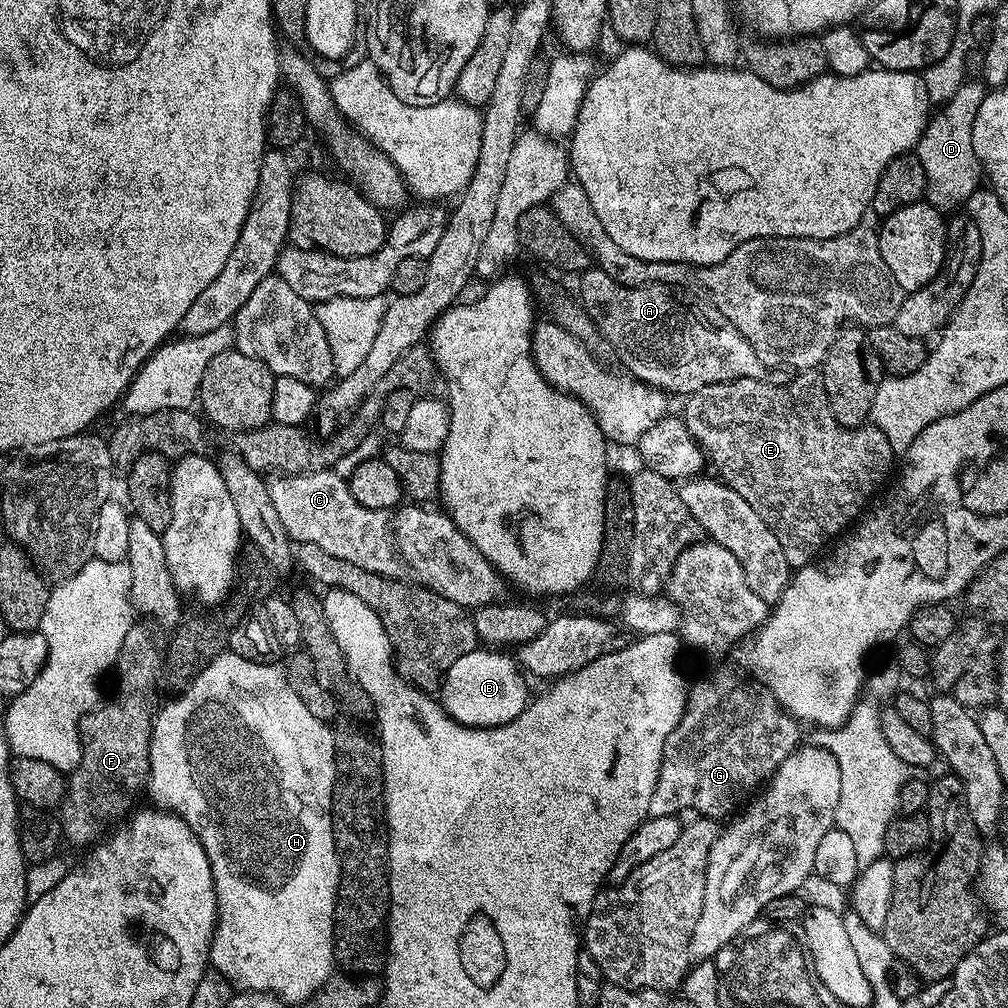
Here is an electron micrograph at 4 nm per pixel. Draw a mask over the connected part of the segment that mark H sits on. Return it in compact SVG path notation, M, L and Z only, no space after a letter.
M230 650L221 651L219 656L215 656L206 667L199 672L194 679L183 689L184 692L177 700L172 700L168 705L161 707L154 717L152 725L152 737L150 738L150 746L148 747L148 782L147 791L152 791L152 796L157 805L161 809L169 812L175 812L176 815L182 817L190 826L190 830L194 830L194 834L202 842L202 846L206 850L206 858L210 862L210 870L214 878L214 890L216 891L216 929L212 935L212 946L210 949L210 964L219 975L228 981L229 985L235 986L237 989L246 992L264 992L270 996L275 996L277 1000L285 1005L296 1004L303 1005L305 1000L319 992L321 988L328 982L334 972L334 945L332 942L332 921L336 914L336 891L340 885L340 860L336 857L336 843L334 842L334 834L332 833L332 791L334 790L334 742L337 737L334 735L333 729L329 727L325 721L319 720L314 714L310 714L310 710L306 710L302 698L298 698L298 694L294 694L294 690L290 686L288 677L283 667L279 668L276 662L261 662L258 660L247 660L238 654L234 654Z

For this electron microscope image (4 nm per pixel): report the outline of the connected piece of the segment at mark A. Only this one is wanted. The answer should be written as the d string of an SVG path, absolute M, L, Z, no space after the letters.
M595 266L585 268L579 273L578 280L580 280L579 303L596 323L597 330L603 336L603 343L616 351L617 358L629 368L625 369L641 383L650 384L668 394L673 394L672 392L687 394L697 392L702 386L727 380L761 379L762 362L754 346L750 346L750 342L742 338L740 331L716 308L705 303L699 295L689 295L689 300L684 294L676 297L677 293L671 284L647 284L633 288L622 286L622 282L614 282L610 274Z

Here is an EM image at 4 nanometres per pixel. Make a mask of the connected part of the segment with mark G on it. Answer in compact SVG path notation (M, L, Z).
M712 676L697 684L695 681L689 687L686 710L670 738L666 738L658 782L650 798L649 817L676 816L687 808L692 814L713 818L721 818L727 812L735 813L741 807L740 800L747 801L750 794L755 793L778 770L779 764L798 748L801 725L771 695L760 692L743 688L736 676Z

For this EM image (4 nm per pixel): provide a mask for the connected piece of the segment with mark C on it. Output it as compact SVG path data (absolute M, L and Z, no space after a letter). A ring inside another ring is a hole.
M335 470L301 471L299 476L280 474L268 484L270 498L278 509L278 518L286 526L288 536L297 545L322 546L326 554L354 562L362 570L370 570L379 576L395 577L402 561L392 539L392 520L388 512L375 512L362 506L350 494L348 482Z

